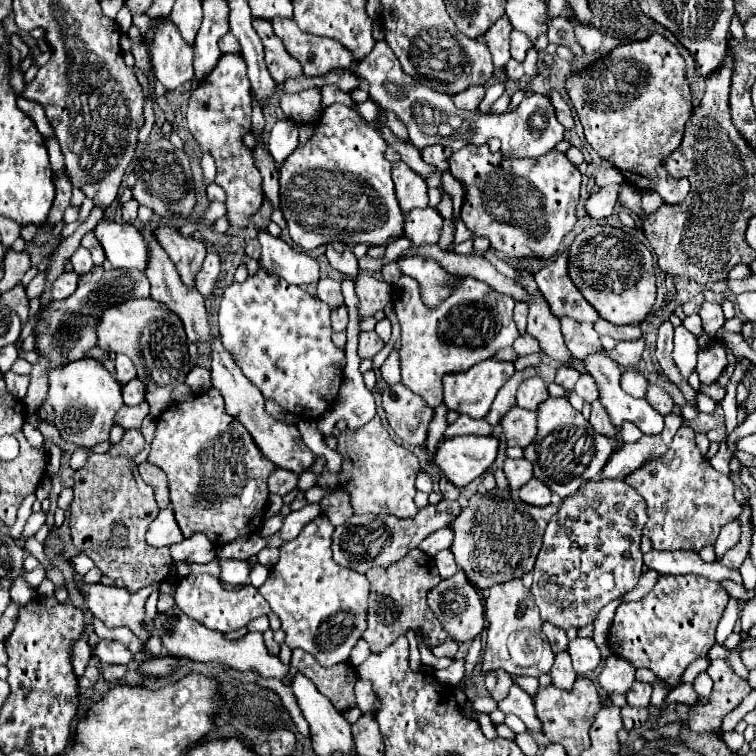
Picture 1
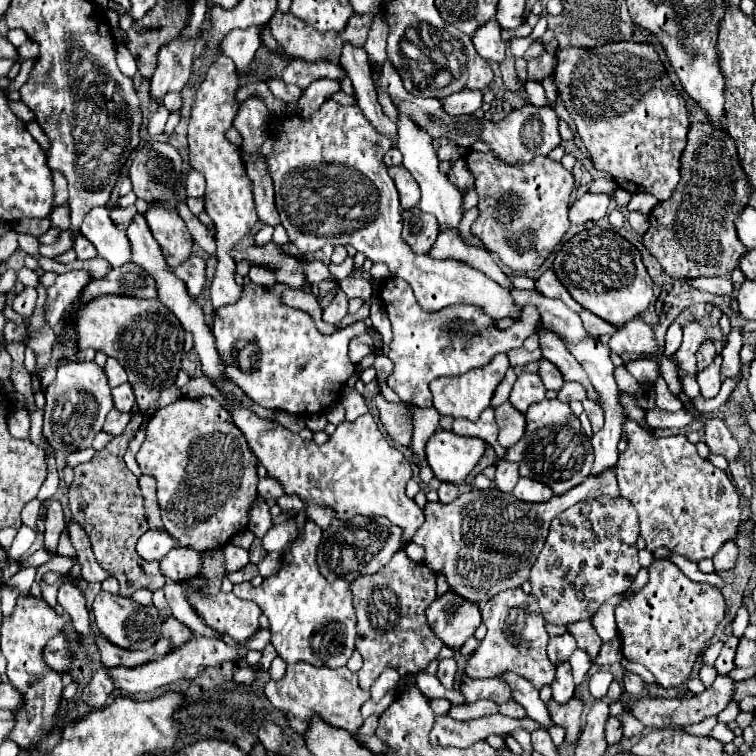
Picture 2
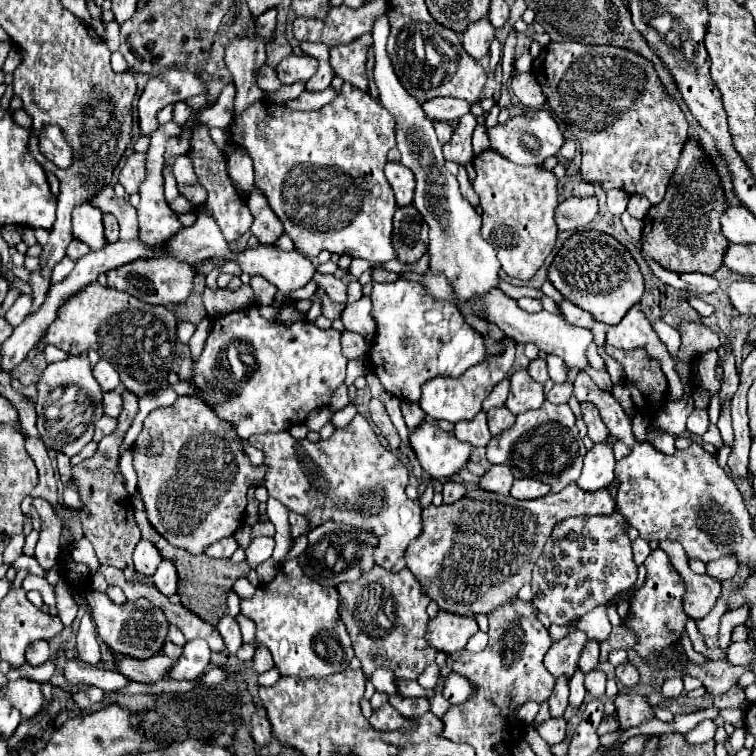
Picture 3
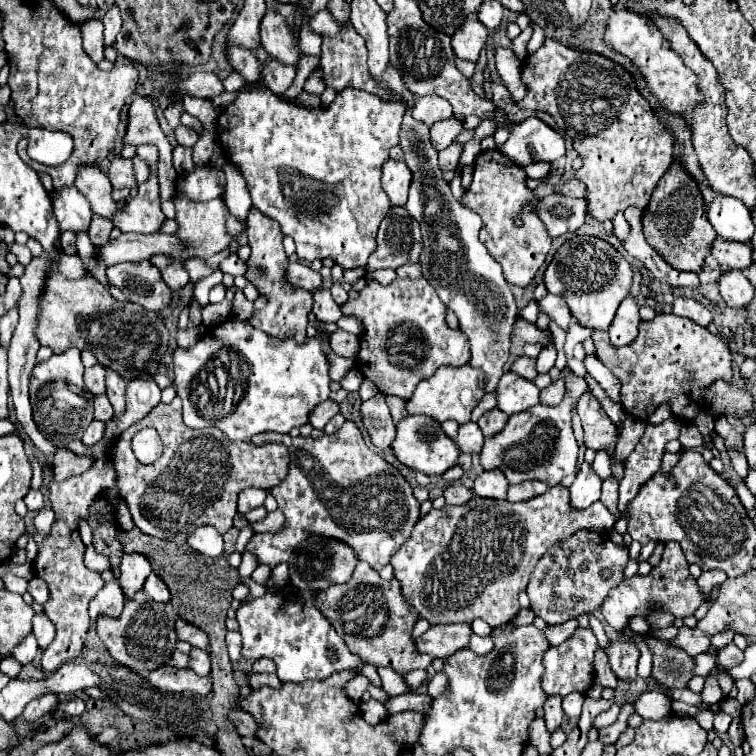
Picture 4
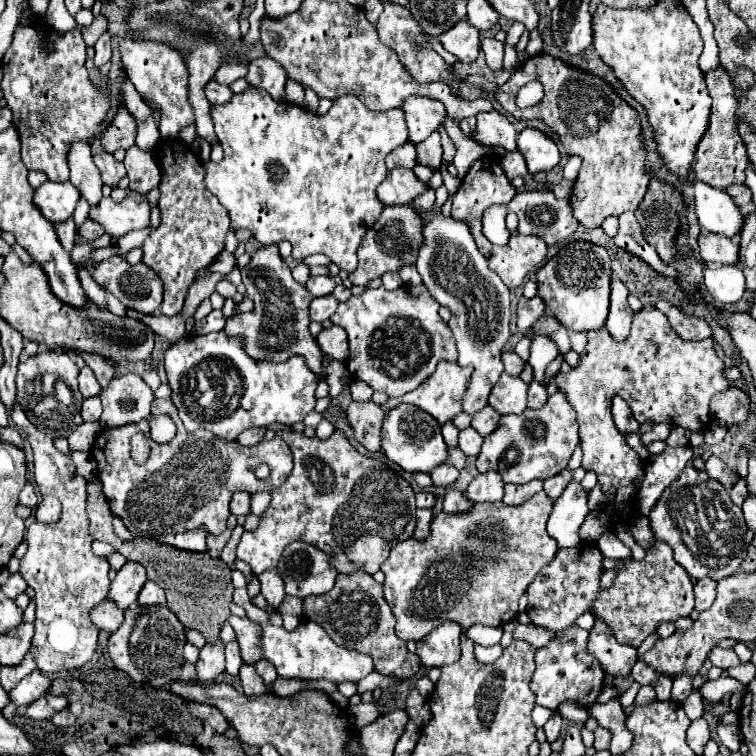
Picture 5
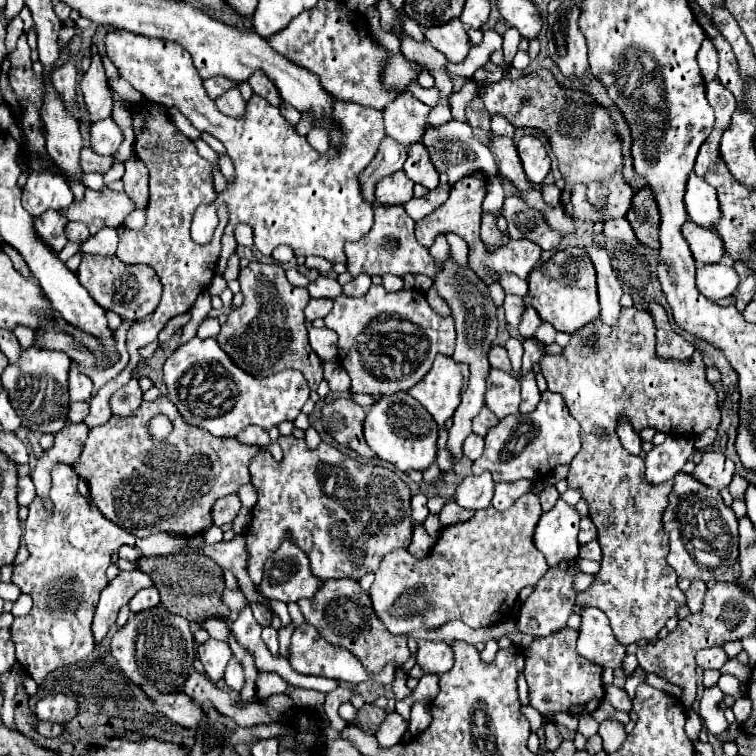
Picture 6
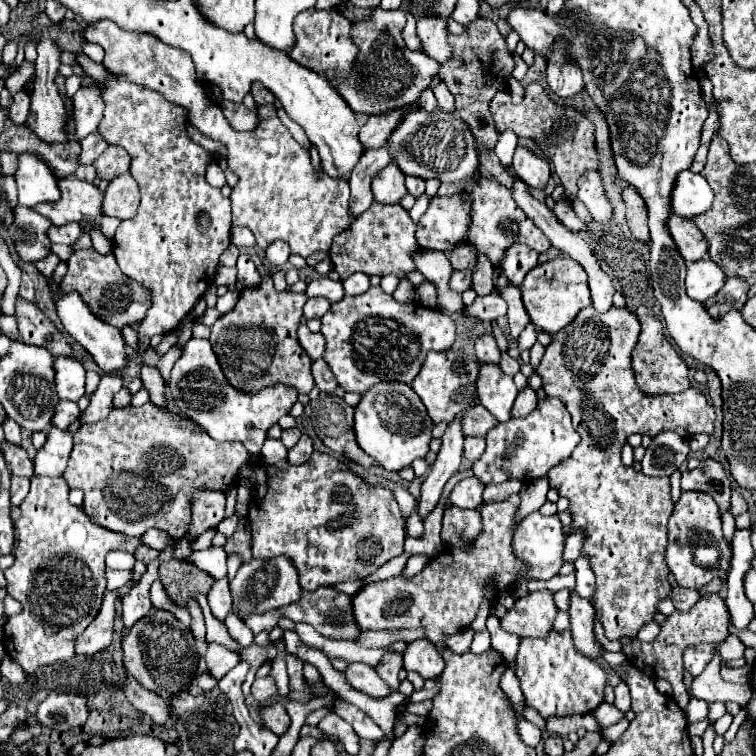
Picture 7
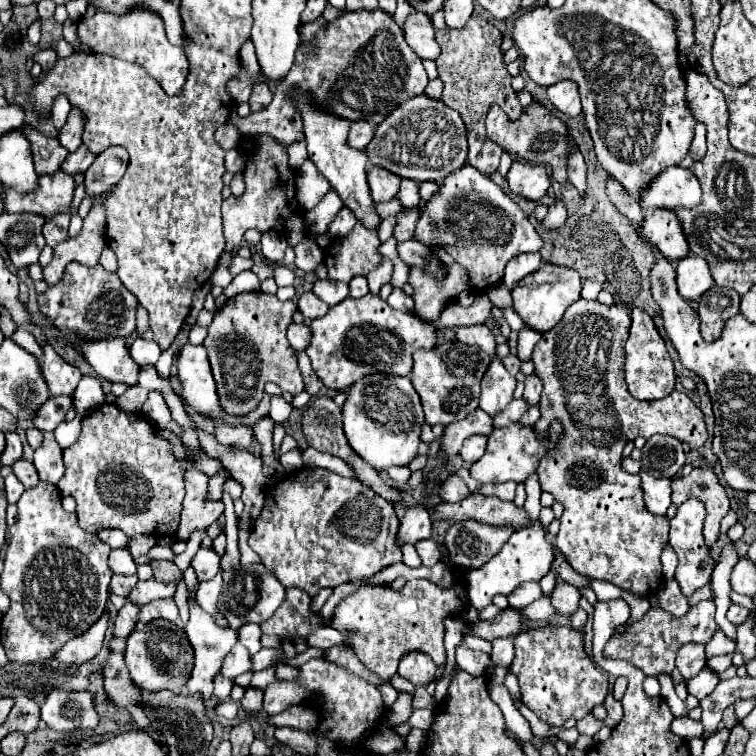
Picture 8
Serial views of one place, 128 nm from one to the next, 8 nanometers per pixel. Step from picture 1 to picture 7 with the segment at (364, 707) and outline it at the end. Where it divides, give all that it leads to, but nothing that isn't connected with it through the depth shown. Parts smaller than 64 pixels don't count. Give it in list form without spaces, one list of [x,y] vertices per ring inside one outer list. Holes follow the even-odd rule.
[[[318,588],[316,592],[302,592],[300,600],[296,604],[288,604],[288,608],[278,608],[276,610],[280,618],[290,618],[292,622],[304,622],[310,624],[318,634],[332,638],[332,640],[350,640],[358,636],[360,628],[354,622],[352,616],[352,596],[336,592],[334,588]]]

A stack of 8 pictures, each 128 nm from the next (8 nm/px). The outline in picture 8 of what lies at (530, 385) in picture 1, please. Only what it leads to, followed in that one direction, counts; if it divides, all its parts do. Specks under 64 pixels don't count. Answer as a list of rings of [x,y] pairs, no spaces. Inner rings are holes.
[[[494,358],[494,362],[488,366],[484,378],[482,378],[482,396],[480,396],[480,408],[494,416],[500,410],[504,410],[512,402],[512,392],[516,388],[514,376],[508,374],[500,358]]]

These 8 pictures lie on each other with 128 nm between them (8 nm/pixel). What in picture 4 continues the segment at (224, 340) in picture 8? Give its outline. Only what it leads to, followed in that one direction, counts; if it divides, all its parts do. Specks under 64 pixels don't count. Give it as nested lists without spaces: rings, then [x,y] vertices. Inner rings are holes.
[[[250,210],[248,214],[248,228],[246,228],[248,240],[250,240],[250,248],[252,254],[246,260],[248,270],[246,270],[246,280],[250,284],[256,286],[256,290],[268,298],[268,304],[264,310],[254,312],[246,322],[252,324],[254,328],[266,332],[268,336],[276,338],[276,340],[286,340],[286,338],[294,338],[298,344],[306,342],[306,326],[308,326],[308,314],[312,310],[312,292],[300,290],[300,288],[292,288],[292,284],[288,284],[288,280],[284,280],[284,272],[288,268],[288,258],[284,254],[284,246],[282,246],[282,232],[280,226],[276,222],[272,222],[270,218],[262,216],[258,210]]]

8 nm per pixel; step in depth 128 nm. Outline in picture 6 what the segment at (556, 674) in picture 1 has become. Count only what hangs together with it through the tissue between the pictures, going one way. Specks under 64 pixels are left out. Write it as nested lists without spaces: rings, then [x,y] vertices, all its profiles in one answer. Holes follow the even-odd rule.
[[[548,722],[548,724],[546,724],[546,742],[544,742],[546,750],[554,752],[554,750],[560,746],[560,742],[562,742],[562,736],[560,736],[560,732],[556,730],[556,724],[554,724],[554,722]]]

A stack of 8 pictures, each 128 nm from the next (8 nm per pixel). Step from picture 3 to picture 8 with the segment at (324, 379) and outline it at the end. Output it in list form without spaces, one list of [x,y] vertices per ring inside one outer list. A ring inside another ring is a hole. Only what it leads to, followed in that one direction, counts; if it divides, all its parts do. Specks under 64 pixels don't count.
[[[186,344],[180,350],[178,376],[184,386],[184,402],[200,414],[224,414],[218,404],[216,384],[204,346]],[[218,424],[214,436],[220,444],[240,446],[240,448],[250,448],[254,438],[250,426],[230,426],[230,424]]]

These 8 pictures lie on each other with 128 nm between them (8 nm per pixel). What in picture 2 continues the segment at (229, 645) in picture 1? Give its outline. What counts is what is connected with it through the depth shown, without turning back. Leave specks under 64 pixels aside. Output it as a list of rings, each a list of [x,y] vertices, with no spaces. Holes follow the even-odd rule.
[[[168,618],[168,620],[162,624],[162,634],[164,634],[166,638],[170,638],[176,646],[182,646],[184,642],[190,640],[190,630],[188,630],[182,622],[178,622],[176,618]]]

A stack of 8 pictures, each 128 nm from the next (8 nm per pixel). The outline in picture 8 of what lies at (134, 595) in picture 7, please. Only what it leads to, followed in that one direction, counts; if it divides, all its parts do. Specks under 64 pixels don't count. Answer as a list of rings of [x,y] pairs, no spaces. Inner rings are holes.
[[[126,602],[124,608],[122,608],[122,610],[118,612],[118,616],[116,616],[116,622],[114,622],[112,634],[118,636],[118,638],[128,638],[130,632],[134,630],[134,626],[136,626],[138,612],[140,612],[138,606],[134,606],[132,602]]]

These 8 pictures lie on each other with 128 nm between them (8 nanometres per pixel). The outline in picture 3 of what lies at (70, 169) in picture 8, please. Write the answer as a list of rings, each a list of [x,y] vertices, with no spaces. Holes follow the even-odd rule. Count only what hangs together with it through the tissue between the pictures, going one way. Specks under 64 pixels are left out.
[[[166,70],[156,78],[150,78],[144,92],[138,98],[138,126],[140,136],[150,136],[158,128],[158,112],[180,100],[188,100],[196,94],[206,94],[208,86],[186,70]],[[164,166],[164,196],[166,196],[166,200],[174,200],[176,196],[180,196],[170,166]]]

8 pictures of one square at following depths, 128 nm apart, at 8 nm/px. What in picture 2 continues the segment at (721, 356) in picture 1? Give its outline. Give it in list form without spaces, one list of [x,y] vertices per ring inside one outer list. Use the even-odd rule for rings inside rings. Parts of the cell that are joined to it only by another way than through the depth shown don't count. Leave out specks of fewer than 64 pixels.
[[[716,356],[716,360],[702,372],[698,372],[698,384],[700,384],[700,392],[702,396],[708,400],[708,398],[714,398],[718,392],[720,392],[720,364],[722,364],[722,358]]]

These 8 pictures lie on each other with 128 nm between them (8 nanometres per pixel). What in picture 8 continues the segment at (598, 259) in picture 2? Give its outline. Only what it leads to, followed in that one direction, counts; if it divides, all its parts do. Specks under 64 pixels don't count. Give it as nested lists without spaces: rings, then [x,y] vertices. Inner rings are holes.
[[[544,264],[542,270],[536,270],[522,278],[514,288],[512,288],[512,308],[518,312],[518,316],[524,320],[524,324],[532,330],[546,332],[554,328],[560,318],[564,316],[564,310],[580,298],[580,288],[582,280],[576,270],[564,268],[564,266],[554,266],[554,264]]]

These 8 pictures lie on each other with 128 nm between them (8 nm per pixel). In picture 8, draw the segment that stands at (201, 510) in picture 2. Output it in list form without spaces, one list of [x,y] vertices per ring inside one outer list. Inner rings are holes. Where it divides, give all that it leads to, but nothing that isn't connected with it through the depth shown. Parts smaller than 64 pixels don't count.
[[[102,404],[100,408],[92,410],[88,416],[82,418],[82,432],[80,432],[80,438],[70,446],[70,448],[64,448],[62,450],[62,458],[64,458],[64,476],[58,480],[56,488],[60,490],[62,496],[72,496],[76,500],[76,516],[78,516],[78,524],[80,528],[84,528],[86,532],[100,532],[104,528],[118,528],[122,530],[128,538],[134,538],[134,536],[140,536],[140,534],[158,534],[158,536],[166,536],[166,534],[174,534],[178,530],[178,524],[180,524],[180,512],[182,512],[182,500],[184,500],[184,466],[192,466],[194,460],[188,452],[188,460],[186,462],[178,462],[174,456],[172,456],[172,446],[170,442],[162,440],[162,438],[156,438],[154,436],[154,426],[140,414],[128,414],[124,410],[120,410],[116,404]]]

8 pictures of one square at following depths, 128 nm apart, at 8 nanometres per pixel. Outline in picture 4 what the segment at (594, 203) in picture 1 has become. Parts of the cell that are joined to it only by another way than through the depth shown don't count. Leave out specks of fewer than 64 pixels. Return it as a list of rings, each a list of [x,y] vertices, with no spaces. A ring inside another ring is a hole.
[[[550,194],[538,198],[536,214],[540,214],[540,220],[548,228],[548,234],[558,238],[584,224],[586,202],[584,198],[566,198],[562,194]]]

